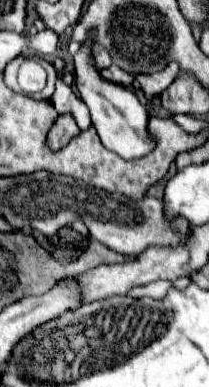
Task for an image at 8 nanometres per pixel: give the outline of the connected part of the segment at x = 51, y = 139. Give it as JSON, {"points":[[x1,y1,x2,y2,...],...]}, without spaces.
{"points":[[60,114,58,120,54,122,54,126,50,128,48,132,48,138,46,138,46,146,50,150,60,150,62,146,66,146,70,142,72,136,76,136,80,130,74,122,74,118,70,114]]}

